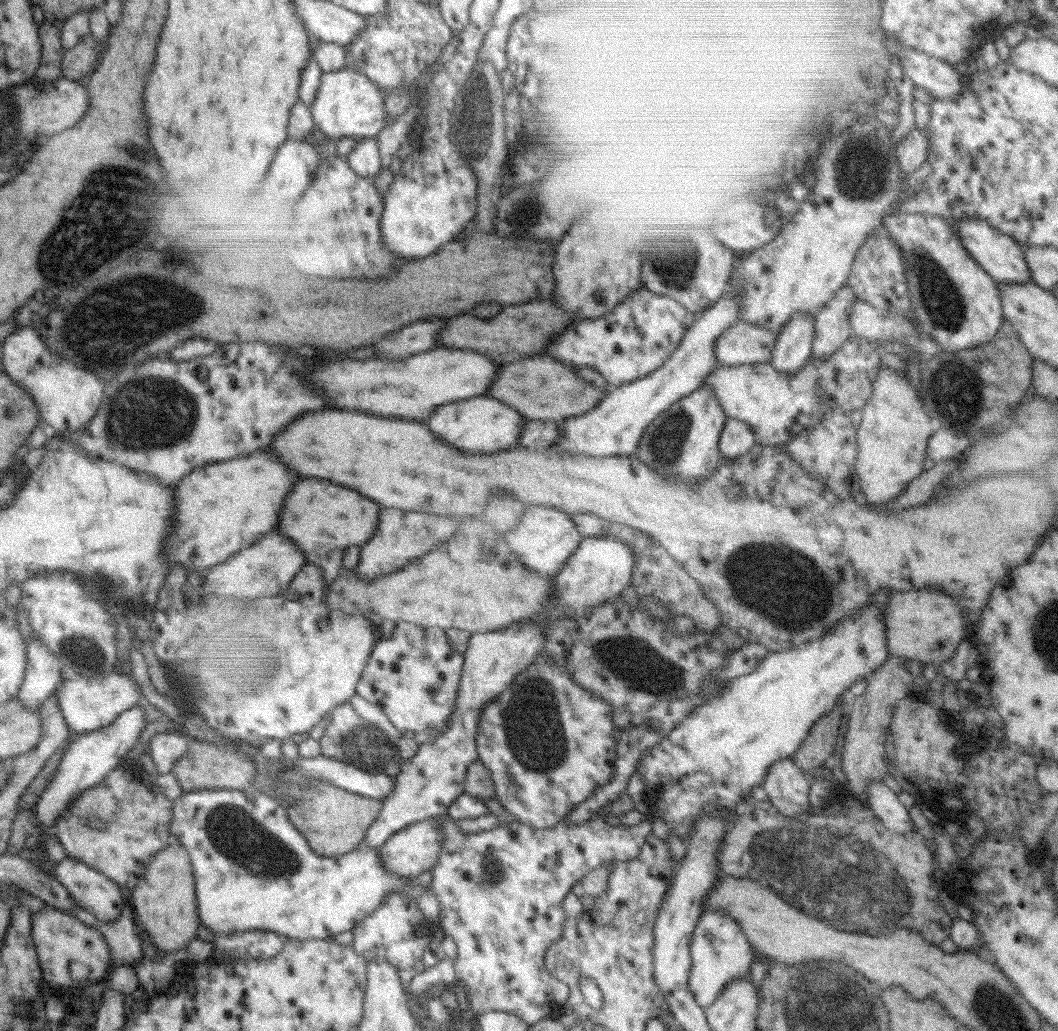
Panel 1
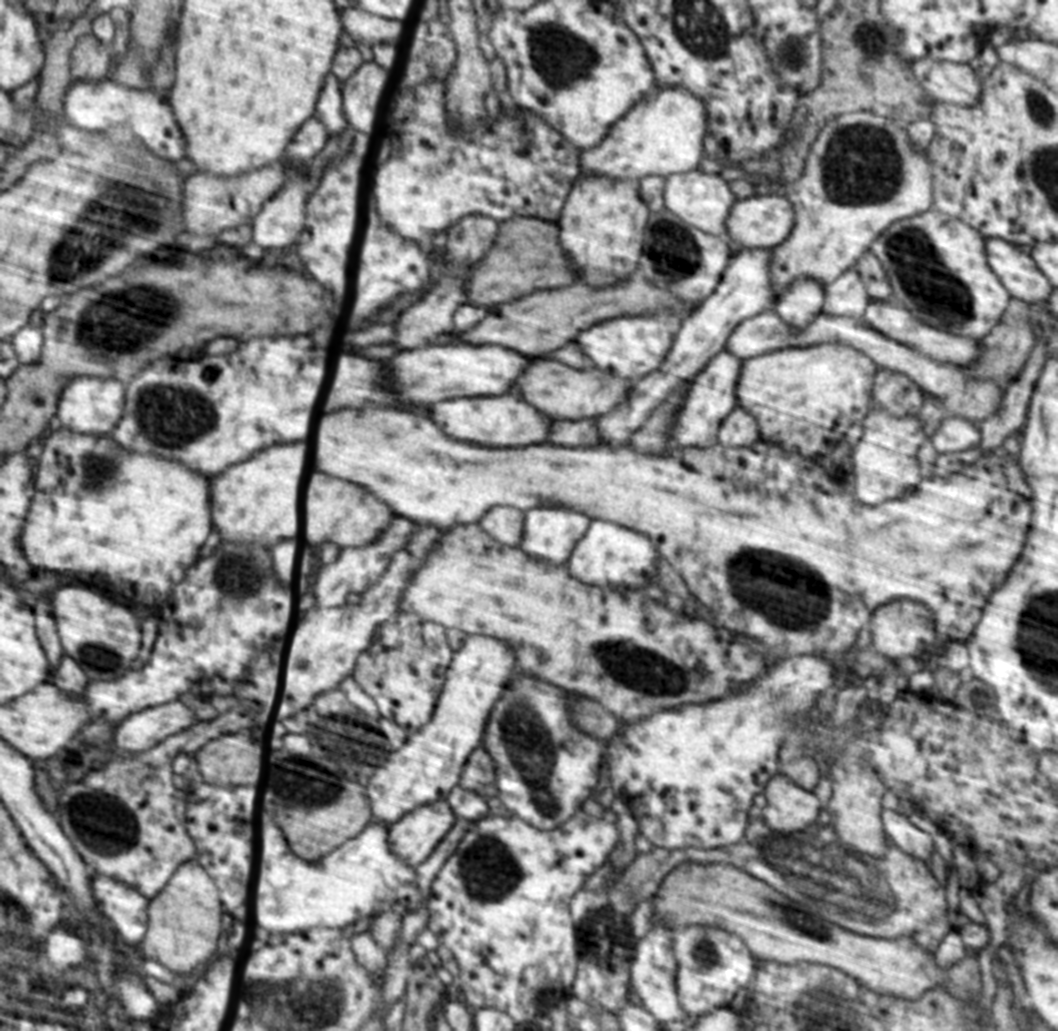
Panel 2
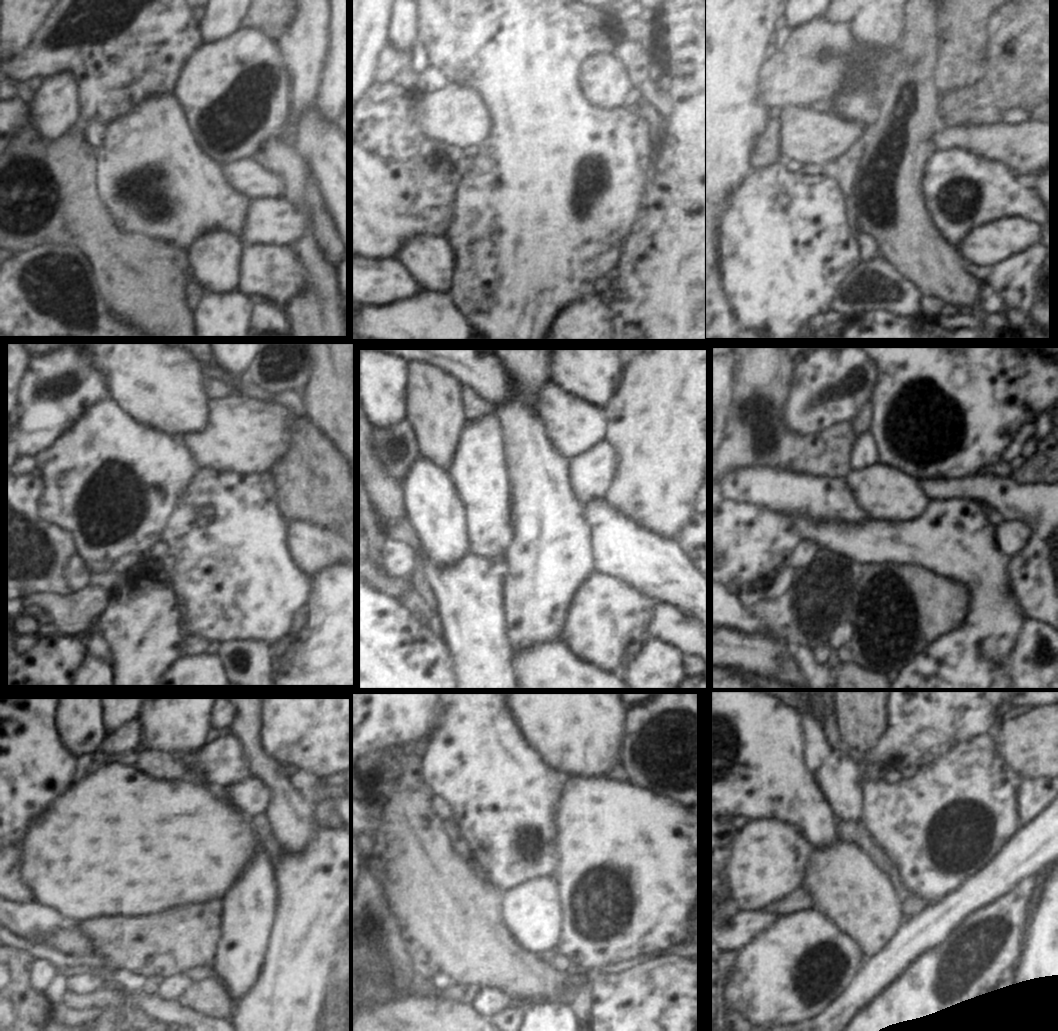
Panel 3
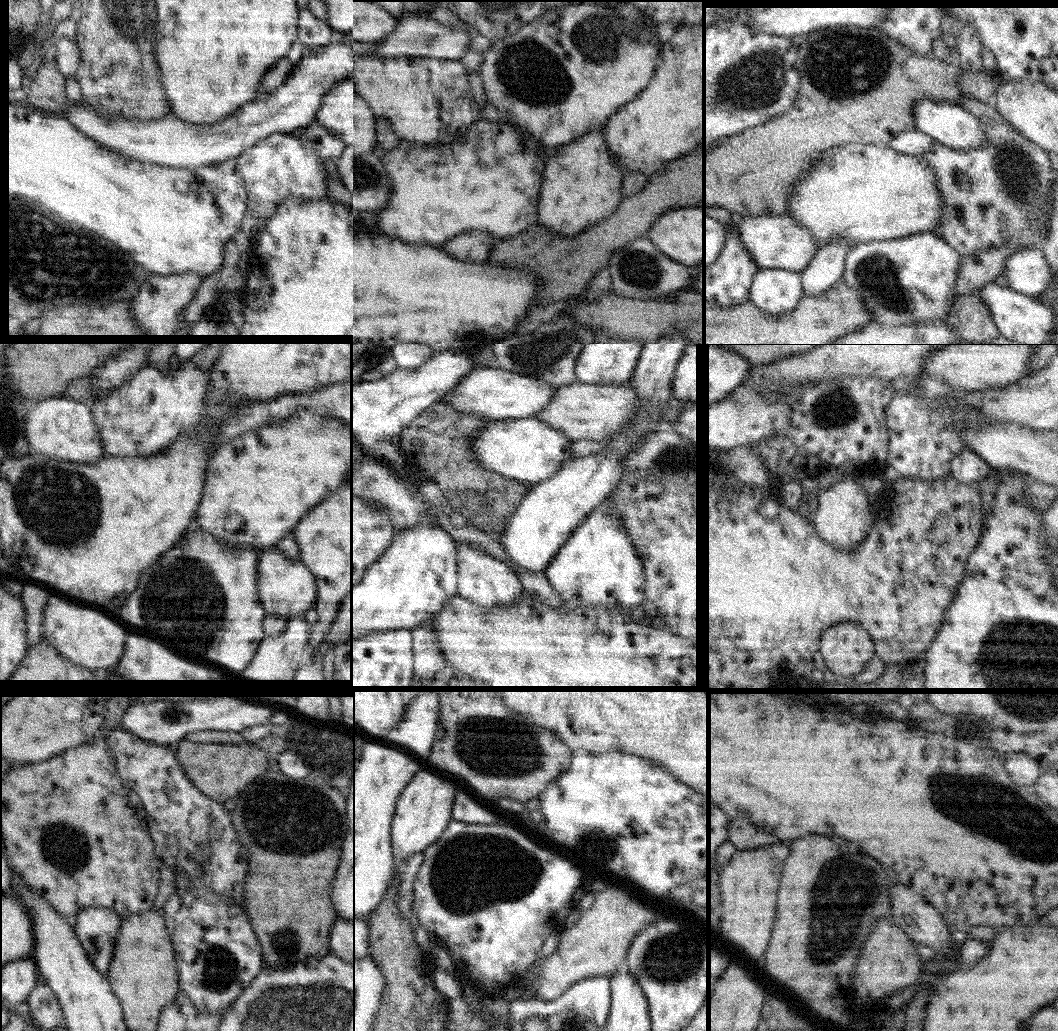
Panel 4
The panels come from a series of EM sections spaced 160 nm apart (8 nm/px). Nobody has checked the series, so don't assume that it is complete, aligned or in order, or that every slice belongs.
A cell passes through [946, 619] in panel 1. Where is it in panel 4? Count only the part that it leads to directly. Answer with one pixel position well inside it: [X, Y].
[846, 648]

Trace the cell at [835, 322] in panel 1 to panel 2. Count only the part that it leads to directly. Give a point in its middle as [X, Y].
[846, 296]

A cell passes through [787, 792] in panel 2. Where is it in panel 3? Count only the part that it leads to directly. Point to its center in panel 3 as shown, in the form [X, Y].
[810, 137]

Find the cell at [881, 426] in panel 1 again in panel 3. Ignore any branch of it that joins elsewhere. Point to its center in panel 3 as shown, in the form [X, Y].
[457, 114]

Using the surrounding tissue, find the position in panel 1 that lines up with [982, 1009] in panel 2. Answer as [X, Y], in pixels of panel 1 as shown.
[983, 1009]

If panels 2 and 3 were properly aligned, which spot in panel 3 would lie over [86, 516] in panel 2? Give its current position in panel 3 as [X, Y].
[646, 912]

